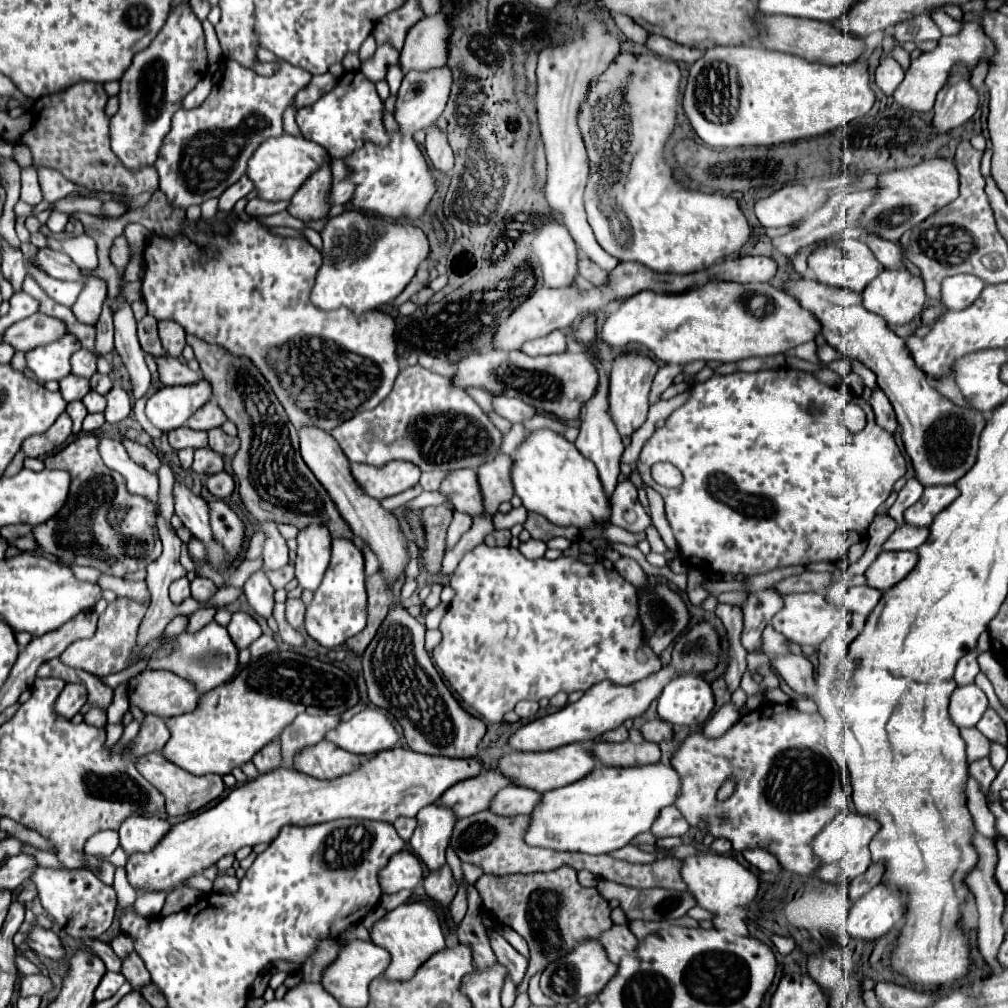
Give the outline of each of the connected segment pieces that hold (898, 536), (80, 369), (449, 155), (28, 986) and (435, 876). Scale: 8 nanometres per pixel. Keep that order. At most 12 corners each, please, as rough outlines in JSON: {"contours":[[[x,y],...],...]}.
{"contours":[[[903,525],[889,535],[881,551],[915,551],[929,529]],[[79,349],[71,357],[71,373],[91,377],[95,353]],[[437,123],[427,127],[425,151],[433,167],[449,173],[453,151]],[[25,975],[21,995],[47,995],[53,981],[45,975]],[[449,865],[429,871],[423,887],[431,899],[449,905],[457,893]]]}

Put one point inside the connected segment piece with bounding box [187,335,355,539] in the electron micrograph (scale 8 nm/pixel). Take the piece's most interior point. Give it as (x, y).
(274, 483)

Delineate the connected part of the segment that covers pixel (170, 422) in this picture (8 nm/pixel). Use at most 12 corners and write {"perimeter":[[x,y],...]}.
{"perimeter":[[207,381],[161,387],[145,415],[167,433],[183,427],[209,399]]}

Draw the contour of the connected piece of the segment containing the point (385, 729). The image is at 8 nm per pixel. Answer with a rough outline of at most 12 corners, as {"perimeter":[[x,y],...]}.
{"perimeter":[[365,709],[327,741],[355,755],[393,749],[399,733],[385,713]]}

